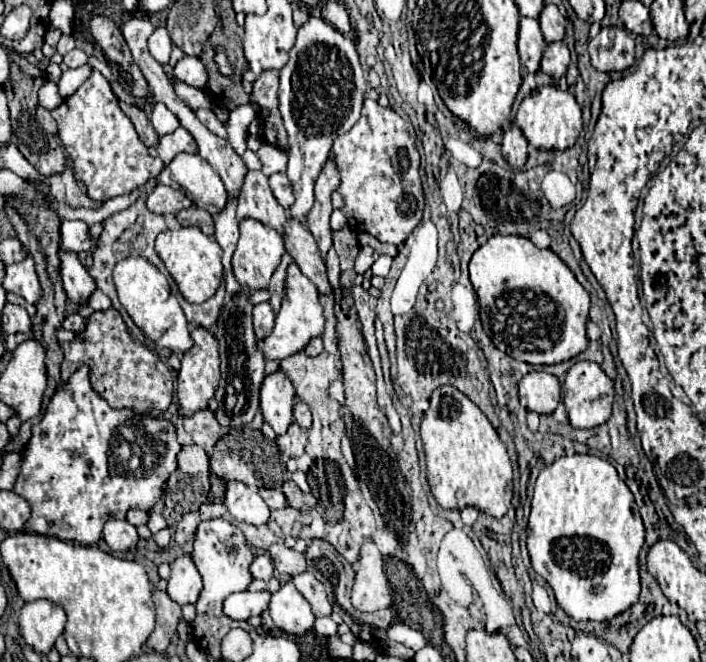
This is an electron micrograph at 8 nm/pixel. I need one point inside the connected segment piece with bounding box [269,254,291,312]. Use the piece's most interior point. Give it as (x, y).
(277, 285)

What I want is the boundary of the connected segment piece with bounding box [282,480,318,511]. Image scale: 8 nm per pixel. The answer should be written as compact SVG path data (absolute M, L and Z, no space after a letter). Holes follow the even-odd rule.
M291 480L284 483L282 487L283 493L287 499L288 505L300 510L308 510L317 505L318 500L313 498L312 494L303 493L300 488ZM305 506L305 508L303 508Z

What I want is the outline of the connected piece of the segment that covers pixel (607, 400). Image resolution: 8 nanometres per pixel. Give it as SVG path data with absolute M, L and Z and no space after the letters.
M575 362L567 372L563 384L563 404L569 414L569 422L573 428L595 428L609 420L611 404L615 400L613 380L601 370L597 362Z

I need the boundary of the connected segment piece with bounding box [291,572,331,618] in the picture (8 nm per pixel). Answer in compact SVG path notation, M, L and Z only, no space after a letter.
M301 572L297 576L291 578L295 588L303 594L303 598L311 604L313 608L313 614L319 618L319 616L329 616L331 614L331 602L327 600L327 592L325 592L325 586L309 572Z

